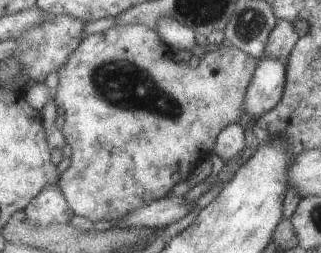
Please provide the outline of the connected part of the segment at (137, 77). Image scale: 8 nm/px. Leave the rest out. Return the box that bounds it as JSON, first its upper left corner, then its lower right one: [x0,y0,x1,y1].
[56,25,258,225]

